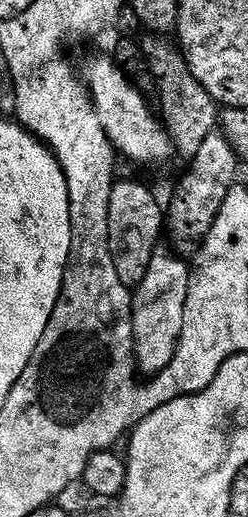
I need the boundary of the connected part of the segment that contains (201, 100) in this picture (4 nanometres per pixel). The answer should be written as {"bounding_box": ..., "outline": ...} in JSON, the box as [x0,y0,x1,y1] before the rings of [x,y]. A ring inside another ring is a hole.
{"bounding_box":[141,33,219,161],"outline":[[[147,33],[141,49],[147,59],[159,101],[159,117],[175,145],[176,154],[191,161],[218,126],[219,107],[193,77],[182,53],[164,34]],[[170,39],[170,41],[169,41]]]}

